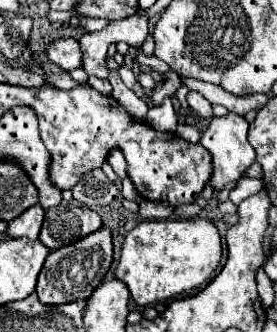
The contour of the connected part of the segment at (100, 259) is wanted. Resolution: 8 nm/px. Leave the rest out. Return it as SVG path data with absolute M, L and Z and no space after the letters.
M102 227L96 233L90 233L88 237L72 245L50 251L42 267L42 273L38 275L38 285L36 285L40 303L60 305L60 303L88 299L92 291L102 283L104 275L110 269L110 263L112 263L112 235L108 227Z

